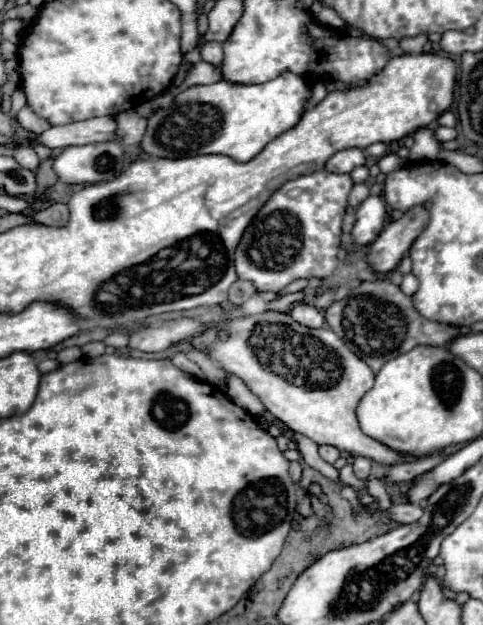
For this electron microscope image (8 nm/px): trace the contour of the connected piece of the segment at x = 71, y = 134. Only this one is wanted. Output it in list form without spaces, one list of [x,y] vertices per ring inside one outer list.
[[[96,117],[88,121],[68,123],[62,127],[50,127],[36,135],[36,143],[44,143],[50,149],[64,149],[70,145],[88,145],[98,141],[114,141],[116,123],[114,117]]]

